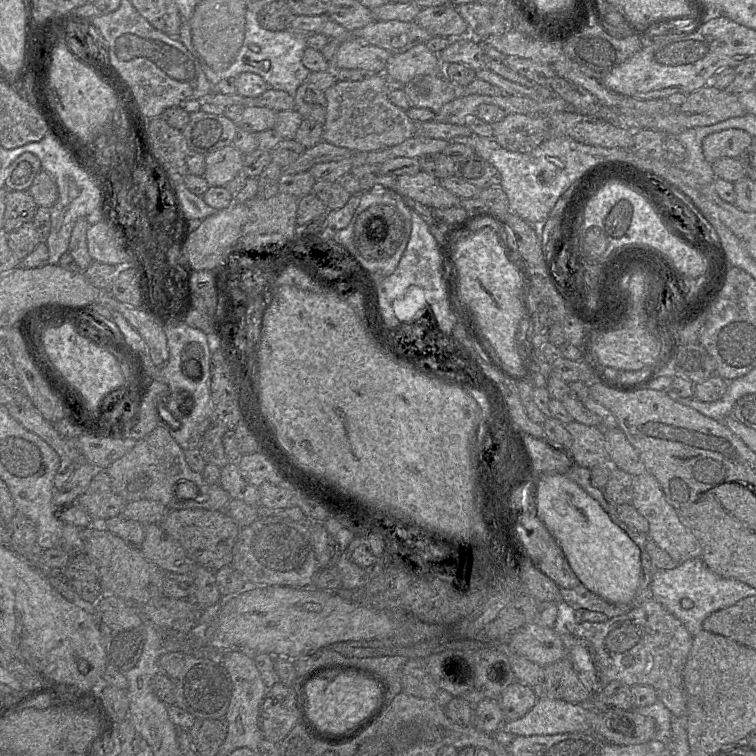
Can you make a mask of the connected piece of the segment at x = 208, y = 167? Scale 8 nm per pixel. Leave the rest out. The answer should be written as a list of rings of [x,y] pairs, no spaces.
[[[228,145],[205,155],[204,178],[209,186],[225,186],[243,168],[243,154]]]

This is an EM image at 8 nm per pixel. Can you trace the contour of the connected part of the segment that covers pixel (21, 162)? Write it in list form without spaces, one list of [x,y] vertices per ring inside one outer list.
[[[23,153],[8,167],[4,188],[8,191],[27,191],[41,169],[41,162],[36,155]]]

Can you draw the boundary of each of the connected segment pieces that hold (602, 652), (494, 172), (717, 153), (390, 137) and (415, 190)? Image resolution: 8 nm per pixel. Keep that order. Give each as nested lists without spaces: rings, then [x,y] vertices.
[[[653,598],[604,622],[577,623],[573,637],[585,638],[593,645],[603,686],[613,680],[620,681],[628,688],[650,685],[674,718],[686,717],[684,668],[694,637]]]
[[[475,153],[455,163],[454,175],[480,190],[500,186],[501,183],[499,171]]]
[[[727,129],[709,134],[703,139],[702,150],[711,164],[721,158],[739,158],[753,143],[753,137],[740,129]]]
[[[371,74],[360,81],[337,81],[326,89],[322,140],[353,152],[369,152],[398,145],[414,136],[416,124],[406,111],[390,101],[390,86],[384,74]]]
[[[419,171],[415,175],[399,175],[389,185],[402,196],[429,208],[445,209],[460,205],[460,198],[441,186],[439,179]]]

